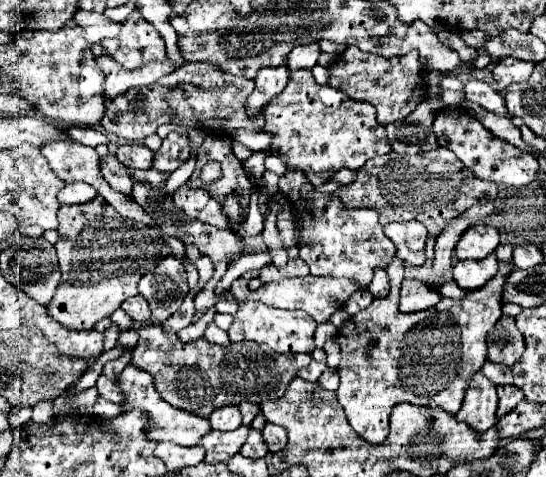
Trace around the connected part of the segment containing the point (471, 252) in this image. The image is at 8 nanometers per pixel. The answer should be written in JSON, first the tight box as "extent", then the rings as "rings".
{"extent":[456,223,500,261],"rings":[[[486,223],[472,225],[460,237],[460,241],[456,245],[456,257],[460,261],[464,261],[464,259],[480,261],[480,259],[486,259],[490,253],[494,253],[498,243],[500,243],[500,235],[492,225],[486,225]]]}

